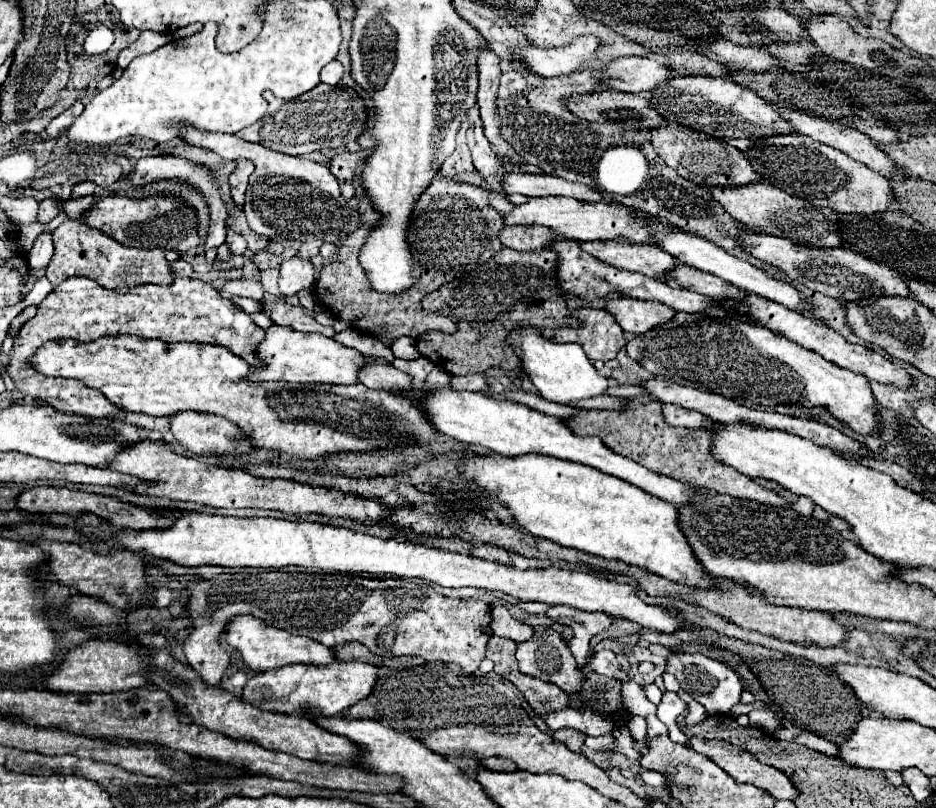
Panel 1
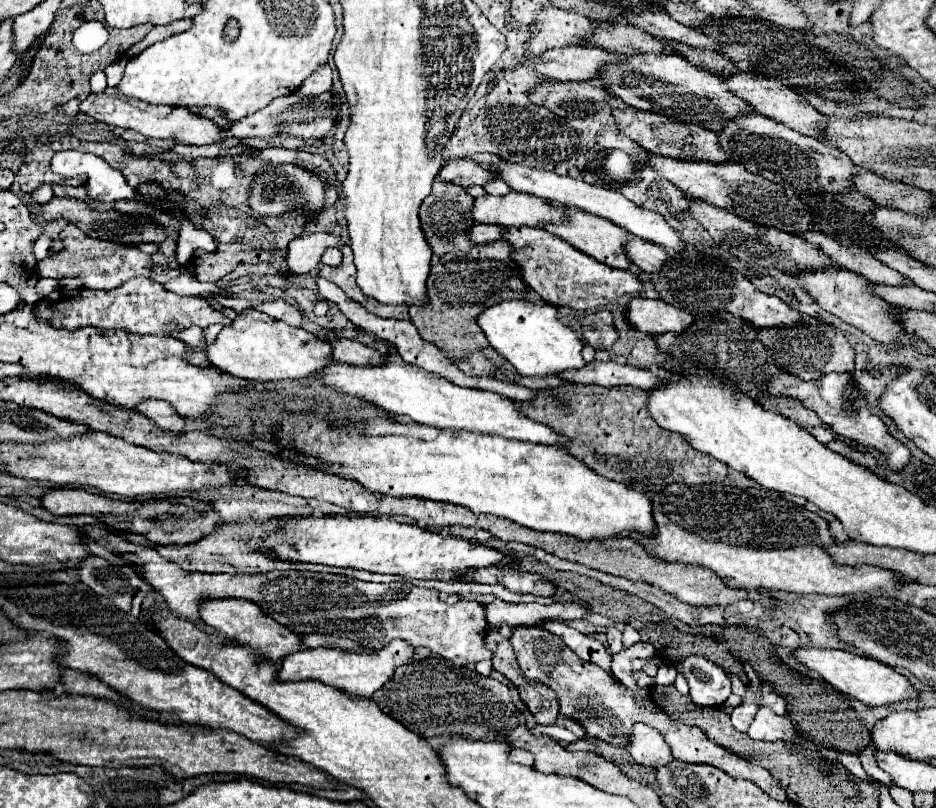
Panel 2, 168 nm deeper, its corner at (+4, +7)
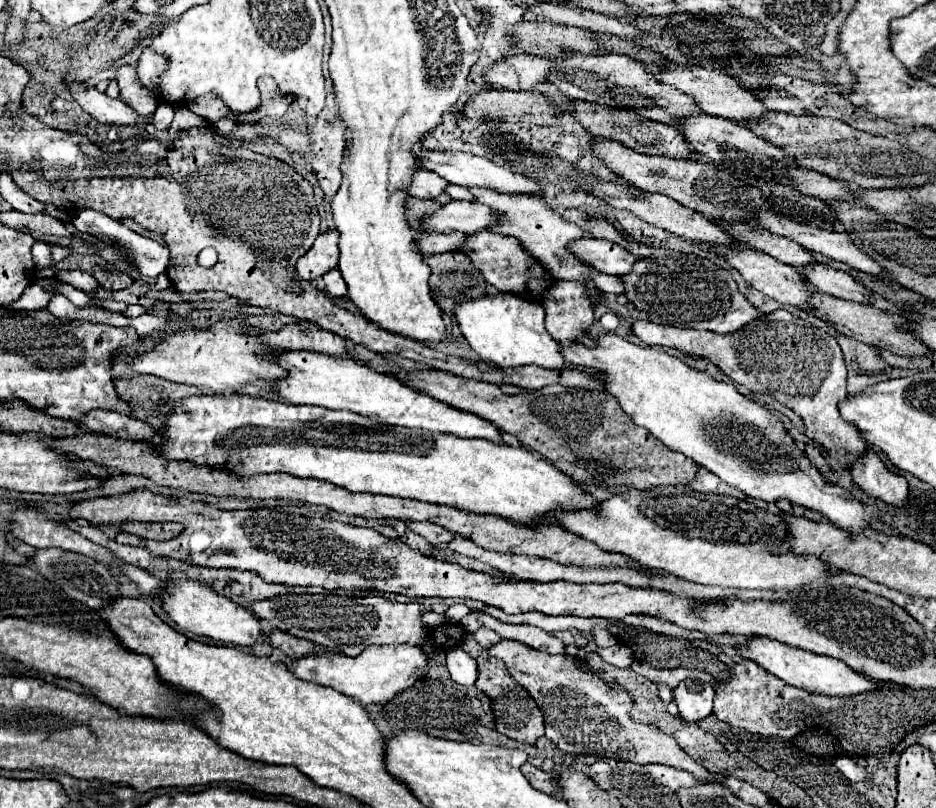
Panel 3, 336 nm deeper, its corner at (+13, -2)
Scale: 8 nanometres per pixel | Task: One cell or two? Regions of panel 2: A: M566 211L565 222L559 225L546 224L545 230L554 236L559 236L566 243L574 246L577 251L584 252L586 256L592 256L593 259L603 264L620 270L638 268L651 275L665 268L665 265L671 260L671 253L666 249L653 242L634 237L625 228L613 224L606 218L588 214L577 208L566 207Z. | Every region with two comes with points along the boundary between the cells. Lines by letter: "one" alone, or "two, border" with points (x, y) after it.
A: two, border (634, 237), (625, 245), (626, 255), (634, 267)

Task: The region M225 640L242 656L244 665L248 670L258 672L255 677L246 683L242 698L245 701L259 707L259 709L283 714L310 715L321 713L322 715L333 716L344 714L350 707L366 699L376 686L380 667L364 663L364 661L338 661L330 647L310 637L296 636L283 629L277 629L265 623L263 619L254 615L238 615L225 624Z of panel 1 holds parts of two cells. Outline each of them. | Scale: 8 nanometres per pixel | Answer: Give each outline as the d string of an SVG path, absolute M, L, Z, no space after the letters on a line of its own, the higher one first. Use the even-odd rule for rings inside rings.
M238 615L225 624L225 640L242 656L248 670L256 672L280 669L291 664L328 665L335 660L330 647L310 637L296 636L283 629L277 629L254 615Z
M332 661L328 665L305 665L291 664L280 667L280 669L271 669L269 671L258 672L255 677L249 679L246 683L242 698L245 701L259 707L259 709L283 714L310 715L321 713L322 715L333 716L344 714L350 707L366 699L376 686L380 667L364 663L364 661Z

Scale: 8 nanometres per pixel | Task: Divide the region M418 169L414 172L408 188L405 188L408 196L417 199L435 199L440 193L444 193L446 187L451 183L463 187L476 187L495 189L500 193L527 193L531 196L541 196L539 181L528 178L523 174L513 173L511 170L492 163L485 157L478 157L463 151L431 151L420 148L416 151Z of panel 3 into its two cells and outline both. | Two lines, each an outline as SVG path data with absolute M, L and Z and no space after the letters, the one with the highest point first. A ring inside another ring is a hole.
M420 148L416 151L418 167L433 171L439 177L443 177L448 184L462 185L463 187L476 187L495 189L500 193L527 193L531 196L541 196L539 181L528 178L523 174L513 173L511 170L492 163L485 157L478 157L463 151L431 151Z
M418 168L405 191L408 196L416 197L417 199L435 199L440 193L445 192L448 185L443 177L439 177L433 171Z

